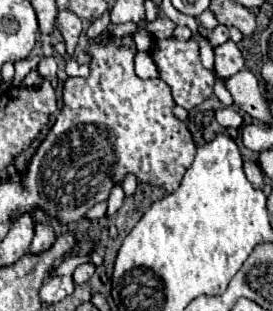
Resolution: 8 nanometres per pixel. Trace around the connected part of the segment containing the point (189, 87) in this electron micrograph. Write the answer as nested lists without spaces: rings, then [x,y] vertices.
[[[154,39],[152,41],[152,59],[158,67],[160,79],[172,89],[174,103],[184,107],[184,109],[194,109],[200,105],[206,97],[212,95],[212,85],[214,85],[214,75],[206,67],[202,67],[200,57],[198,57],[198,43],[194,39],[188,41],[178,41],[178,39]]]

